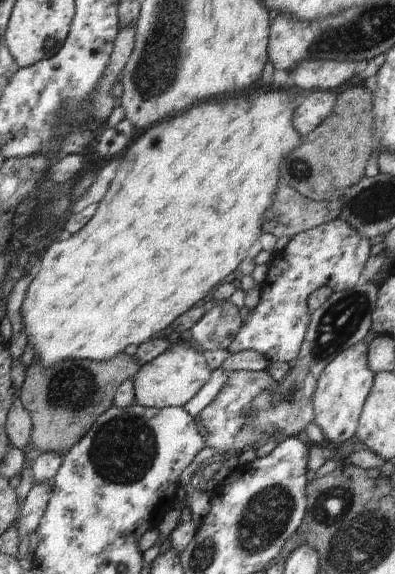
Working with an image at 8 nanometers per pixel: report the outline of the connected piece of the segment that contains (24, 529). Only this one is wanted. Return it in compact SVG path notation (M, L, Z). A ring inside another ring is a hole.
M50 482L34 484L23 503L20 503L20 515L16 525L20 538L30 536L32 532L36 532L38 529L53 489L49 484Z

